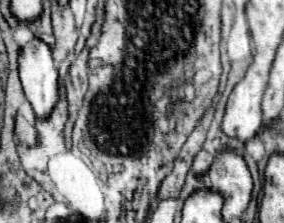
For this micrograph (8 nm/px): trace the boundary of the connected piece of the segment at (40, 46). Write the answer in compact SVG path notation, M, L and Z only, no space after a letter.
M32 38L18 54L18 72L36 116L46 118L58 102L58 70L52 60L52 48L44 40Z

